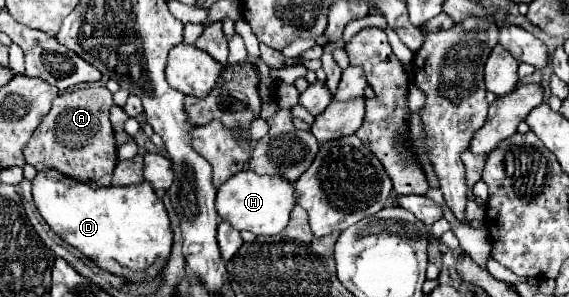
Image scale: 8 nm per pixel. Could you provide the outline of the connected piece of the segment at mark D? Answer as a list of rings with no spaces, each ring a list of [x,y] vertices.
[[[45,169],[37,173],[37,179],[33,179],[33,201],[41,217],[53,229],[53,233],[57,233],[65,243],[77,247],[85,257],[93,259],[99,267],[107,269],[109,273],[123,275],[129,281],[145,281],[159,275],[161,263],[165,263],[165,259],[169,257],[173,243],[169,217],[149,181],[129,187],[99,187],[97,183],[69,179],[59,171]]]

